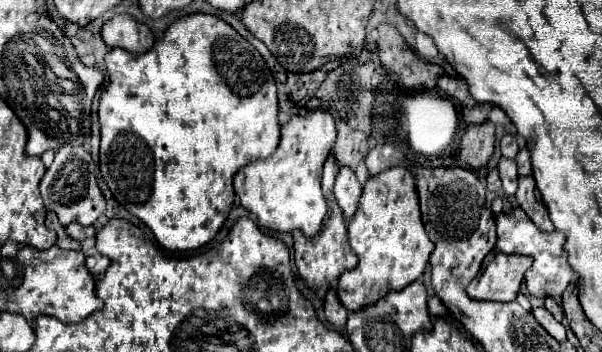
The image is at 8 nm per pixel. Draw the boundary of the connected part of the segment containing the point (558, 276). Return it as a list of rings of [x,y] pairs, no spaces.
[[[521,208],[511,210],[509,214],[501,212],[495,216],[497,224],[497,248],[505,254],[529,254],[533,258],[533,264],[529,272],[525,272],[525,286],[531,296],[551,296],[559,298],[565,288],[571,282],[577,282],[579,276],[573,272],[573,268],[567,262],[567,252],[563,248],[565,244],[565,234],[561,232],[541,232],[527,216],[521,212]]]

